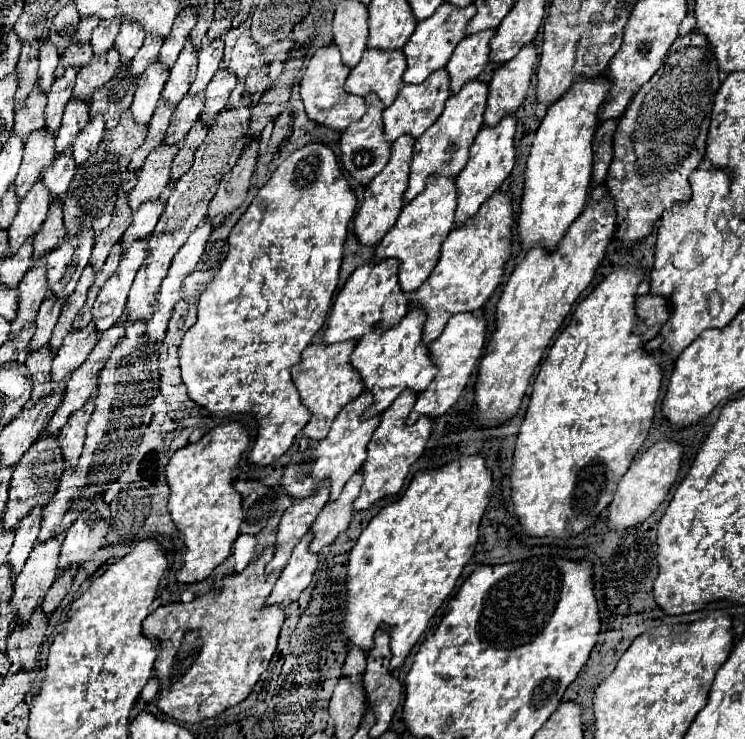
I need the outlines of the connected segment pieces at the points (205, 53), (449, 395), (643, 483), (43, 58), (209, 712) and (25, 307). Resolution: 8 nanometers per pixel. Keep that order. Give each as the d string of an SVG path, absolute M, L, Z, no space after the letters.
M213 40L213 42L201 46L197 56L199 56L199 70L197 70L197 78L193 80L193 84L189 88L189 96L201 94L207 88L207 84L211 82L211 78L215 76L219 62L223 58L223 40Z
M483 312L455 314L447 322L443 334L429 344L429 352L431 352L435 364L439 366L439 372L433 378L433 382L429 384L429 388L423 390L417 396L417 402L415 402L415 406L413 406L413 410L411 410L409 418L407 418L407 424L413 424L423 414L425 416L441 416L457 402L457 398L461 396L461 392L467 386L467 380L469 380L475 364L481 358L481 352L483 352L483 346L485 346L485 338L487 338L487 320L485 320Z
M657 440L647 452L639 456L639 460L633 460L625 476L619 480L615 498L609 504L609 526L613 530L631 528L653 514L653 510L665 500L669 488L677 480L681 456L683 456L683 446L677 440Z
M45 42L41 46L41 54L39 54L39 82L37 86L43 90L43 92L49 92L55 76L55 68L57 68L57 62L59 62L59 52L55 50L55 46L51 42Z
M267 546L243 572L223 576L221 590L209 590L191 602L163 604L145 618L145 634L161 640L155 672L159 676L159 708L167 716L185 722L211 718L245 700L267 670L285 620L285 606L265 606L279 578L279 574L265 574L273 552L275 546Z
M45 260L37 262L33 268L27 270L23 280L19 282L19 308L15 318L11 320L11 332L9 338L15 338L23 326L31 324L37 316L37 310L47 294L47 282L45 282Z

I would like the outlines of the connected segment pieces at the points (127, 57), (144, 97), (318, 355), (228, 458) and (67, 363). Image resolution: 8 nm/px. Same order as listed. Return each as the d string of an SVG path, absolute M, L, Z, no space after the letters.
M123 22L121 24L121 30L115 38L115 48L121 54L123 62L133 60L133 56L141 48L143 40L145 40L145 30L139 24L135 24L135 22Z
M153 64L139 78L137 92L135 92L135 98L133 98L133 104L131 104L131 114L133 114L133 120L137 124L147 124L151 120L151 114L157 108L161 90L167 82L167 74L169 72L163 70L163 66Z
M345 340L339 344L309 344L303 350L303 360L293 368L293 382L301 394L303 404L311 410L311 420L303 428L303 434L311 440L321 440L329 434L331 422L339 414L339 410L349 404L355 396L363 392L363 380L357 374L357 368L349 362L351 352L355 350L355 340Z
M225 422L173 454L167 466L167 484L171 488L169 514L187 546L183 568L177 572L179 582L205 580L229 556L243 522L243 498L235 490L233 470L247 448L247 428L241 422Z
M93 322L83 330L71 330L53 358L53 366L51 366L53 382L55 384L67 382L71 372L75 372L87 360L95 344L97 344L97 332Z

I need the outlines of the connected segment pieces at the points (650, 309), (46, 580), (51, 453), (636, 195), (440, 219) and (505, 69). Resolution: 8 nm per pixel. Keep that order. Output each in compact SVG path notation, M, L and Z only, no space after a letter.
M643 294L635 300L637 316L643 320L637 326L637 332L643 336L643 340L651 340L659 334L663 324L669 320L669 302L663 296L655 294Z
M57 538L49 540L43 546L35 546L27 558L23 570L15 580L15 590L9 606L15 612L19 624L27 622L27 616L39 606L39 600L47 594L51 584L57 578L57 558L61 542Z
M39 438L39 442L35 442L35 446L31 446L31 450L27 450L27 454L23 456L23 462L19 462L19 466L15 466L15 472L11 476L9 482L9 500L7 500L7 508L3 514L3 528L5 530L15 530L19 526L19 522L33 512L37 506L45 508L59 486L59 478L63 474L65 466L63 466L63 454L59 450L59 442L57 438Z
M693 30L675 38L663 66L635 92L635 98L619 118L613 162L607 174L607 188L617 210L615 238L625 244L643 240L651 234L663 210L673 202L691 198L687 178L705 158L705 140L719 86L719 64L711 54L711 44Z
M431 174L427 178L425 190L403 206L395 226L377 244L375 258L373 258L375 262L383 258L397 258L401 262L399 266L401 290L405 292L417 290L433 272L441 254L441 244L455 226L455 208L457 208L455 178L441 178Z
M525 44L515 58L501 64L489 84L485 124L495 126L505 114L513 114L527 96L533 68L537 64L535 44Z

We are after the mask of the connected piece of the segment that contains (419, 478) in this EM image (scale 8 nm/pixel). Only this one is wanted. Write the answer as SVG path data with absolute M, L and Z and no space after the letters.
M473 454L467 458L455 458L449 464L435 470L421 470L413 476L405 494L395 502L383 506L361 532L357 544L349 554L347 570L347 618L345 618L345 638L365 650L373 646L373 634L379 628L391 632L391 670L403 664L405 656L417 644L419 636L425 632L431 616L443 604L443 600L455 588L455 582L475 552L479 538L481 516L489 504L493 488L491 470L485 464L483 454Z

